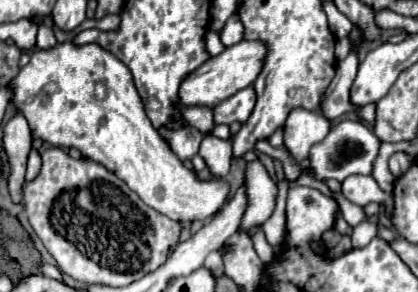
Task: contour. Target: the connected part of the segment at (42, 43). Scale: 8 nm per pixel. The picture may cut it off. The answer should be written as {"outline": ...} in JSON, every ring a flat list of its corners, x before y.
{"outline":[[48,16,44,20,44,24,40,24,40,28,38,28,38,42,36,42,36,46,40,50,48,50,48,48,54,48,56,44,58,42,56,42,56,36,52,32,52,18]]}

